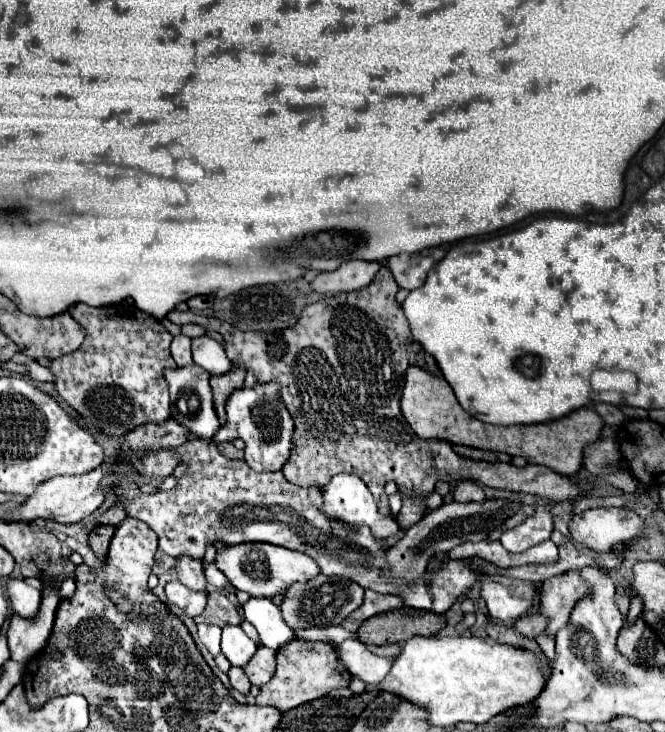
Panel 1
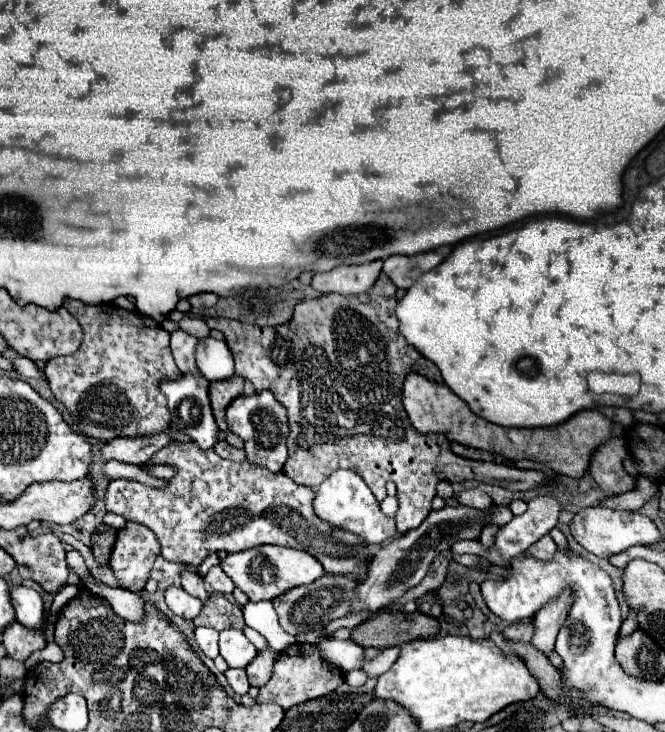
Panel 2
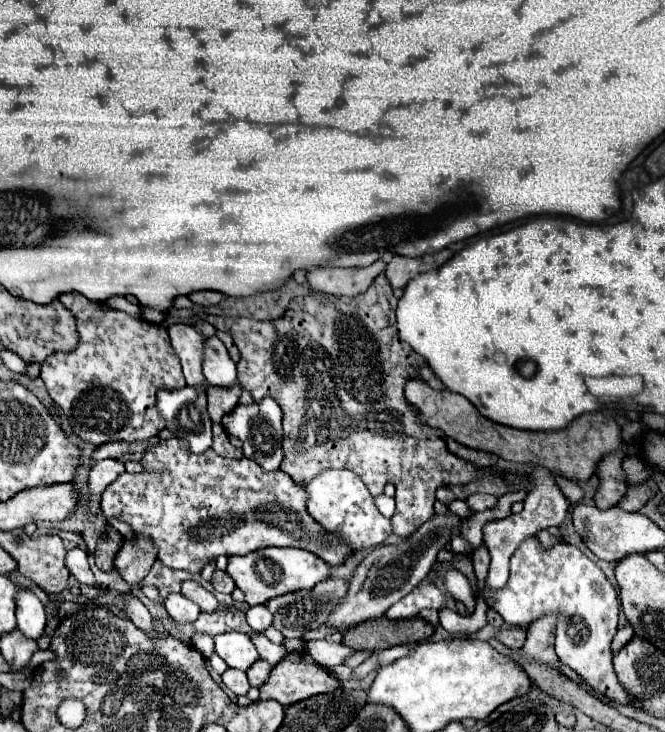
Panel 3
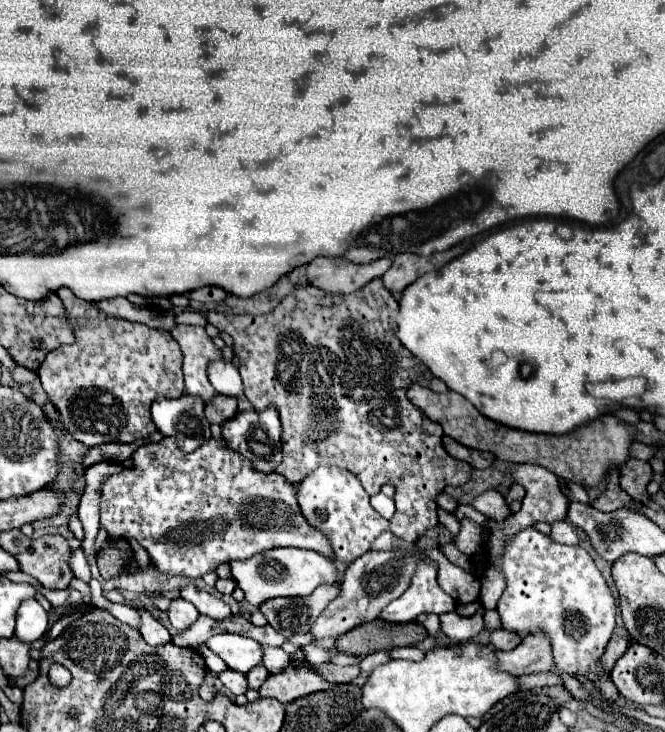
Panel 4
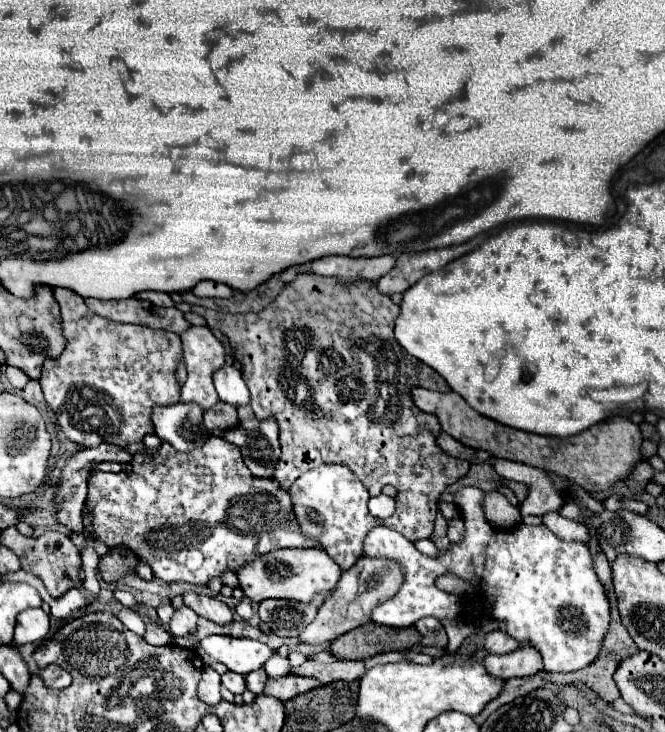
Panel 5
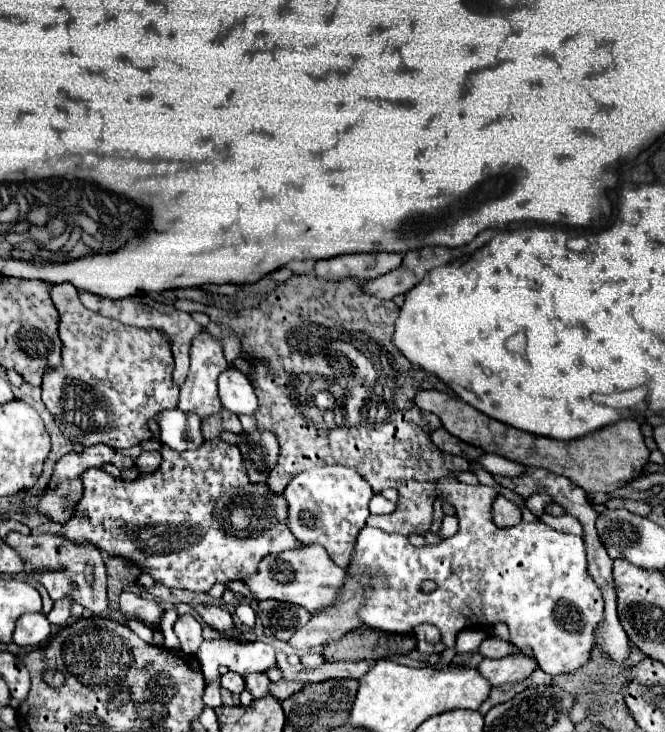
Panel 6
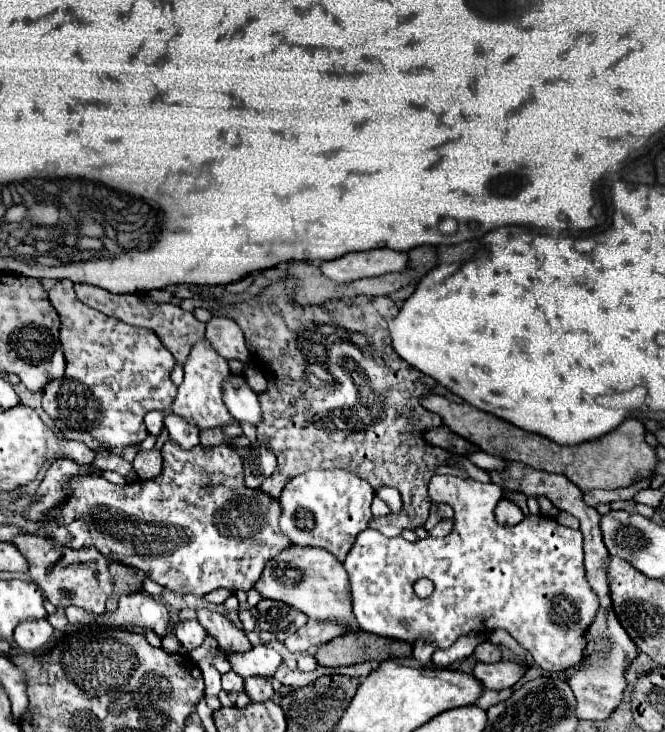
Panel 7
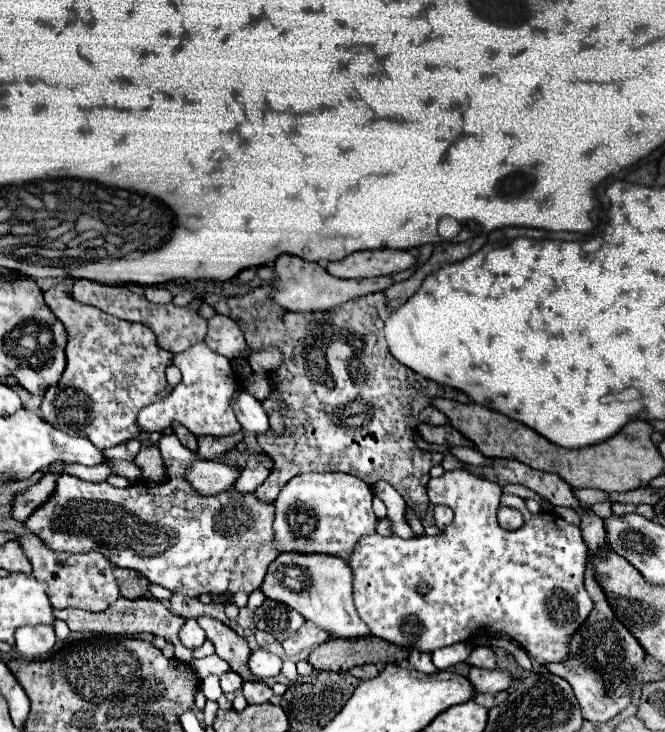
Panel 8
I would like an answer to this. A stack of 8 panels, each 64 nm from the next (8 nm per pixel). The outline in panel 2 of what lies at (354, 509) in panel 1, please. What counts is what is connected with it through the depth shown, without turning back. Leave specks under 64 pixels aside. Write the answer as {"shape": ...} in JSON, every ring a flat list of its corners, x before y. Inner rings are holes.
{"shape":[[336,470,322,484,314,486,314,512,320,520,332,524,334,528,348,530,356,534,366,546,382,544,388,538,396,536,394,518,388,518,380,512,378,500,366,486,366,482,352,470]]}

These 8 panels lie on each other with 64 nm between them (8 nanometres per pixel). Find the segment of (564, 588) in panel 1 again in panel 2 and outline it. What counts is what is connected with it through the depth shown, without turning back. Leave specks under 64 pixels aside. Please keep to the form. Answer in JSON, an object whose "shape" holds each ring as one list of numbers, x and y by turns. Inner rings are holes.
{"shape":[[564,592,564,596,552,600,550,604,546,604,534,618,534,636,530,640,530,644,540,650,544,656,548,656,550,652,554,652,554,640,556,634,560,630,560,626,566,620,568,608,572,604,572,596,568,592]]}

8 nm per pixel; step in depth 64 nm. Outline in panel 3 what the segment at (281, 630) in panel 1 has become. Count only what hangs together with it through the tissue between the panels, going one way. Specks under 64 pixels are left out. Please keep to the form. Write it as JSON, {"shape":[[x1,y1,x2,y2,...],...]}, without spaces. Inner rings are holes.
{"shape":[[252,606,252,608,248,608,246,620,248,620,248,624,250,624,254,630,258,630,258,632,266,630,268,626,272,626,272,614,268,612,266,606]]}

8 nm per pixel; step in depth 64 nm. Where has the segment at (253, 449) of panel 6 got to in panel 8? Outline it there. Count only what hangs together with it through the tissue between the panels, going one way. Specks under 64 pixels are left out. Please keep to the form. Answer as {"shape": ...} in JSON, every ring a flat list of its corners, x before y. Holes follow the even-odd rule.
{"shape":[[250,456,248,462,246,462,246,468,242,470,242,476,240,476,240,480,236,482,234,488,236,488,240,494,254,492,254,490,268,478,270,468,272,468,272,464,270,464,264,456,260,456,260,458]]}

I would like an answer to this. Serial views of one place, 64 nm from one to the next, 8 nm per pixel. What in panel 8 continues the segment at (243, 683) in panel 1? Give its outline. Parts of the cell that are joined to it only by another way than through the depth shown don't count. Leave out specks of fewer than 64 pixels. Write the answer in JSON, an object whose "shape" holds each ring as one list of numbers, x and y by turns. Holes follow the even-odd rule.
{"shape":[[228,670,220,676,220,686,222,686,224,692,236,692,242,686,242,678,236,672]]}

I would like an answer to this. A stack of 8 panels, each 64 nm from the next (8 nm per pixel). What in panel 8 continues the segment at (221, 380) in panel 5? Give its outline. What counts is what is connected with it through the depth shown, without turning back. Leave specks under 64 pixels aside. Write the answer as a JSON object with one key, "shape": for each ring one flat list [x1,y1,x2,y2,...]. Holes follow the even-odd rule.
{"shape":[[244,388,240,392,240,396,234,400,234,412,244,430,248,430,252,434,266,434,270,430,268,416,266,416,262,404,254,396,250,396]]}

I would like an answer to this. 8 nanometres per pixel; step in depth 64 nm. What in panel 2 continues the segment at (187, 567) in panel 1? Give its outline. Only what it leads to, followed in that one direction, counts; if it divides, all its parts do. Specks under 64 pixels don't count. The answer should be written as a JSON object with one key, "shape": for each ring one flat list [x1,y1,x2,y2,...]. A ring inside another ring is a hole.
{"shape":[[186,568,186,572,182,574,182,588,190,594,190,596,196,596,198,600,202,600,204,604,210,600,210,594,206,592,204,588,204,580,196,574,194,568]]}

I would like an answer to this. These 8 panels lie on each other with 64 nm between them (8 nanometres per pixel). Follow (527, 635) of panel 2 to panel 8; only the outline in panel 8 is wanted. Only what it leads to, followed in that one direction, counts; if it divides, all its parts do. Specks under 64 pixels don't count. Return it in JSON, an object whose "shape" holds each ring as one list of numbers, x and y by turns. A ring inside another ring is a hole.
{"shape":[[476,646,470,656,466,658,468,666,476,666,476,668,484,668,484,670,494,670,496,668,496,656,492,652,492,648,488,646]]}

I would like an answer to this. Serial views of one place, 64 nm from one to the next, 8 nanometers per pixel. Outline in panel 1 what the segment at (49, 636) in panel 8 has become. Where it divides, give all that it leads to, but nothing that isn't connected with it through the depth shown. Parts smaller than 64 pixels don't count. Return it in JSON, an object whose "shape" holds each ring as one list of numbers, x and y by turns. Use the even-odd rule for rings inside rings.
{"shape":[[12,580,8,582,8,598,12,604,12,610,22,618,34,618,40,610,42,594,40,590,28,586,24,580]]}

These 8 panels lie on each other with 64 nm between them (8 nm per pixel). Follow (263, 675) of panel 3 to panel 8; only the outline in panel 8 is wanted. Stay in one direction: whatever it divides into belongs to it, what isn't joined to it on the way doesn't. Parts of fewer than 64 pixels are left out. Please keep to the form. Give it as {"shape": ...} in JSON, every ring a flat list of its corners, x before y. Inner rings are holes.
{"shape":[[244,682,242,694,248,700,248,704,264,704,272,698,272,688,264,682]]}

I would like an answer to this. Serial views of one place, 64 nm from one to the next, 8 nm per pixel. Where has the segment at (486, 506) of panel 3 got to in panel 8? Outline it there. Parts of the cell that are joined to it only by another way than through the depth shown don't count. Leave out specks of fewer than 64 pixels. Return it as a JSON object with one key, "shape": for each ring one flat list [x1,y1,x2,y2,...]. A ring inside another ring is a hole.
{"shape":[[504,506,498,508,498,522,506,530,520,530,524,526,522,514,514,508,504,508]]}

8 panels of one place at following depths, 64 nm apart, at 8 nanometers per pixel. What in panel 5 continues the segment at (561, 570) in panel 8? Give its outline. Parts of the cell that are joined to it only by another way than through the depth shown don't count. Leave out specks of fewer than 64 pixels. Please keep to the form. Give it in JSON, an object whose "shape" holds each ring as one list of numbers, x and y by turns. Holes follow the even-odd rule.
{"shape":[[464,486,454,494,454,502,460,510,466,532,464,532,462,540,452,542,448,550,438,550,438,556,426,556,426,554,418,552,410,540,406,540,404,536,396,534,394,530,388,530,384,526,376,526,368,532,368,536,364,538,362,556,392,560,392,562,400,564,402,574,404,574,404,582,402,582,400,590,392,598,378,604,372,610,370,620,374,624,386,624,390,628,410,628,410,626,414,626,416,620,420,620,424,616,434,616,438,622,442,622,442,620,458,622,460,614,466,608,464,600,460,596,438,590,434,586,436,578,440,578,444,574,454,574,460,580,464,580,466,584,472,584,472,592,476,594,476,598,488,602,488,614,494,620,504,620,508,626,508,634,518,644,528,642,540,652,544,670,574,672,574,670,586,668,598,656,600,644,602,644,604,634,610,624,610,606,608,606,602,584,598,582,596,574,592,572,592,558,590,558,588,546,584,542,560,540,558,536,554,536,554,532,548,532,548,528,544,528,544,524,542,526,520,524,518,528,510,528,510,530,492,528,484,516,484,506,482,506,484,494,486,494,484,490,472,488,472,486]]}

